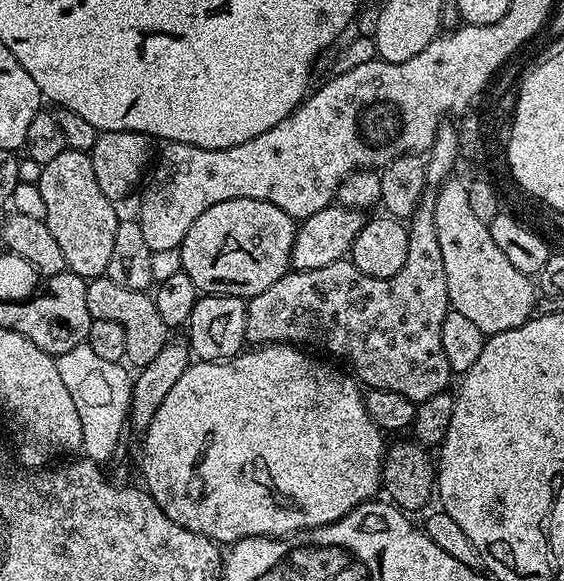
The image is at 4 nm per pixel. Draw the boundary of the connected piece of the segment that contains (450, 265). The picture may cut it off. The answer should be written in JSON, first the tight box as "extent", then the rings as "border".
{"extent":[435,176,537,336],"border":[[[452,176],[438,187],[435,223],[445,260],[445,280],[449,288],[450,309],[461,312],[485,336],[524,326],[535,310],[537,286],[528,275],[517,272],[505,252],[493,244],[490,225],[473,213],[469,205],[468,183]]]}

